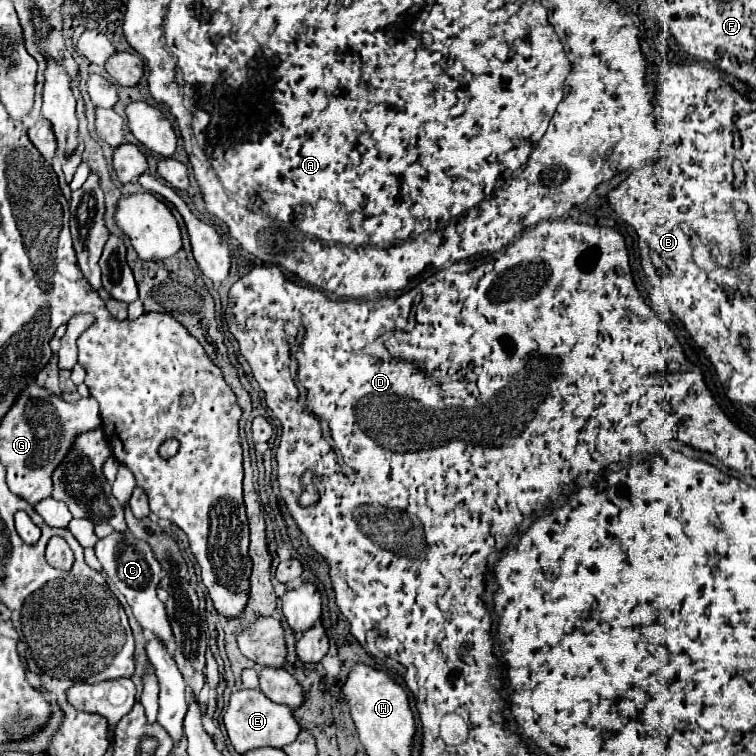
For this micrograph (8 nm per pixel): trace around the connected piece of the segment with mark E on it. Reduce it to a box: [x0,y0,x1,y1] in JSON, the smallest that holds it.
[224,689,300,755]

